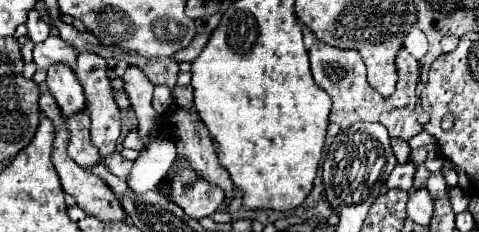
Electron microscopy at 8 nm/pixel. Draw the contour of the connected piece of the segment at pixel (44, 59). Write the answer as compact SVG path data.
M49 36L47 42L35 44L33 62L39 68L49 68L53 64L65 64L75 70L75 48L63 42L59 36Z

